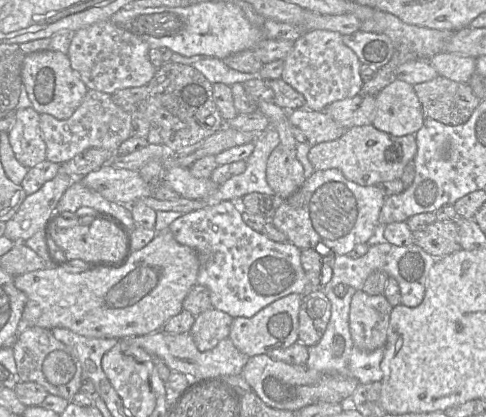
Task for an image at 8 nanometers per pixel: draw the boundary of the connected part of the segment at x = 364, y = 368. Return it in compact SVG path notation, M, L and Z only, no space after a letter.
M354 346L349 356L349 374L362 384L382 381L381 362L384 355L385 346L371 352L360 350Z

